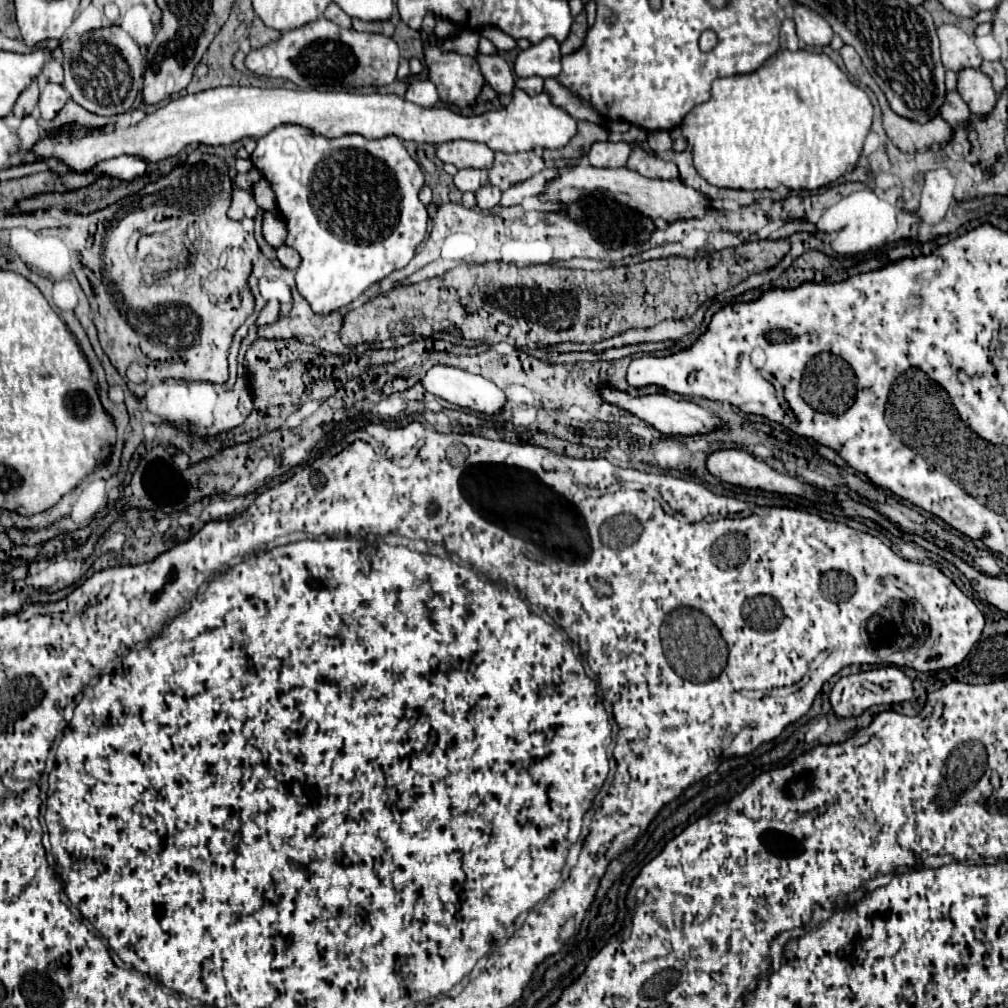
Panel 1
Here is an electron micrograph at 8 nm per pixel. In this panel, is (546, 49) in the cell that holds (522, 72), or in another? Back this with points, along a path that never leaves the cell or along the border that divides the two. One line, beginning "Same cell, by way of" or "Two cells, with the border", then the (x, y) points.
Same cell, by way of (529, 56)

